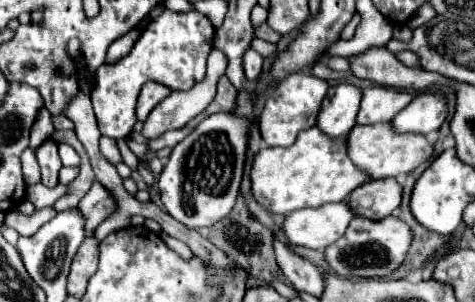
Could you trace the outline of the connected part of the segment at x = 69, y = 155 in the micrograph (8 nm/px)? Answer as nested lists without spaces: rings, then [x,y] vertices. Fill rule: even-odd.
[[[59,143],[59,157],[61,157],[63,165],[79,165],[77,151],[67,143]]]

